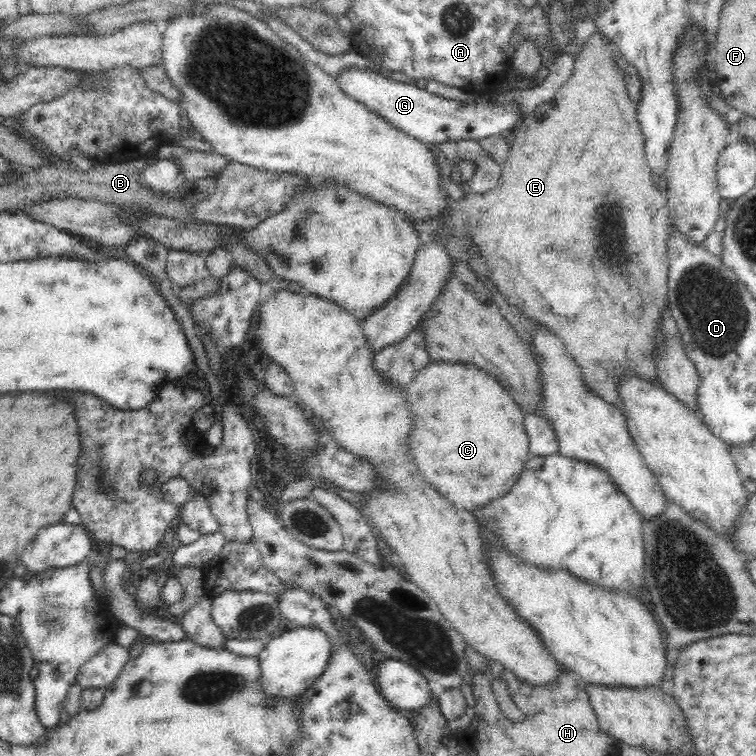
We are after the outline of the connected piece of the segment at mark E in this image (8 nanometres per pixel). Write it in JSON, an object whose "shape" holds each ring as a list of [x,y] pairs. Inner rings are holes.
{"shape":[[[596,28],[596,32],[592,32],[588,38],[586,38],[585,42],[582,42],[582,46],[578,48],[578,52],[574,56],[574,64],[572,74],[570,74],[570,78],[558,89],[558,92],[554,95],[554,98],[544,103],[540,108],[536,109],[531,115],[524,116],[525,119],[523,123],[514,130],[513,136],[509,139],[510,144],[510,153],[508,156],[508,160],[504,164],[504,168],[502,168],[502,175],[500,178],[500,182],[498,185],[490,192],[486,192],[485,194],[477,194],[472,193],[470,195],[466,195],[462,200],[462,204],[460,204],[460,208],[458,208],[458,201],[450,202],[447,206],[450,206],[450,210],[448,210],[448,215],[446,216],[446,220],[444,220],[444,230],[443,230],[443,240],[445,240],[445,251],[448,254],[448,257],[453,261],[464,261],[466,262],[466,256],[468,256],[468,249],[470,246],[478,246],[480,249],[480,254],[486,258],[487,265],[490,268],[491,277],[494,279],[494,284],[496,288],[500,291],[500,294],[503,294],[508,299],[510,306],[516,306],[516,310],[522,314],[522,316],[531,322],[537,322],[537,324],[541,324],[541,326],[547,326],[550,330],[554,331],[558,338],[563,340],[565,344],[566,350],[568,354],[574,359],[574,362],[580,367],[580,370],[583,374],[583,381],[590,390],[593,390],[596,394],[600,395],[600,398],[603,398],[606,402],[617,406],[619,409],[622,408],[622,401],[620,401],[620,397],[618,396],[618,391],[616,391],[616,380],[619,380],[618,370],[625,370],[627,373],[632,373],[635,376],[640,378],[648,378],[651,382],[657,382],[658,377],[656,377],[656,367],[654,367],[654,350],[656,350],[656,346],[658,346],[658,322],[660,322],[660,314],[662,314],[662,310],[667,308],[667,266],[668,261],[666,258],[666,238],[669,236],[669,228],[671,226],[671,211],[667,202],[667,198],[662,196],[660,192],[657,190],[655,186],[655,182],[653,181],[653,177],[651,176],[651,170],[649,169],[649,165],[646,160],[645,153],[645,135],[641,131],[641,126],[639,120],[637,119],[637,103],[635,103],[630,97],[626,86],[625,81],[625,72],[618,66],[617,60],[615,60],[615,54],[618,53],[615,44],[613,44],[612,40],[609,40],[607,36],[604,36],[601,31]]]}

